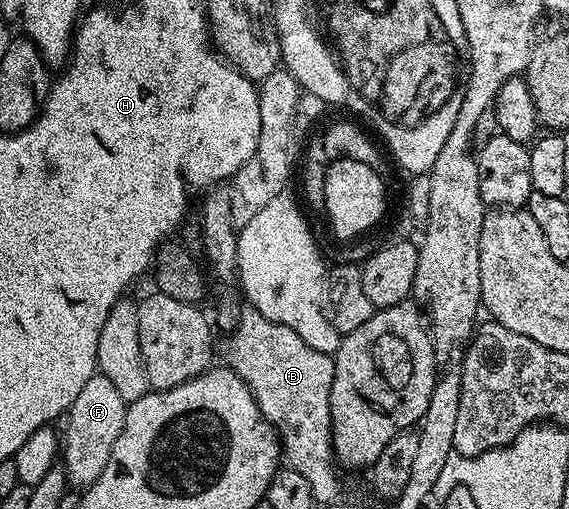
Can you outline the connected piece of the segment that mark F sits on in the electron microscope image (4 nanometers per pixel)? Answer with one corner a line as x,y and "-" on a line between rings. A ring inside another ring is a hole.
93,376
89,383
85,383
85,387
81,387
77,399
73,399
65,414
67,434
64,432
61,437
61,464
72,486
89,486
97,479
97,475
101,475
101,471
105,471
105,463
109,463
109,451
113,443
117,443
117,435
121,435
127,407
122,388
114,385
108,377

